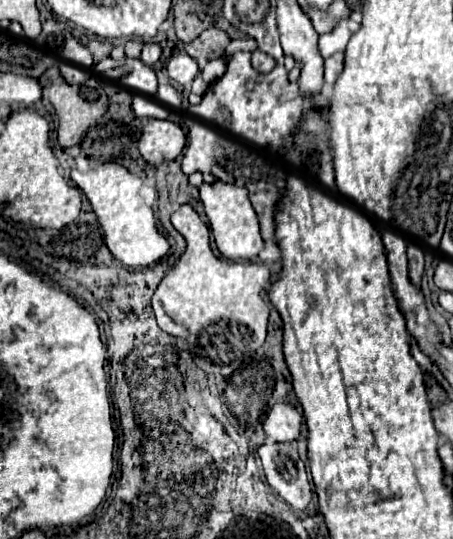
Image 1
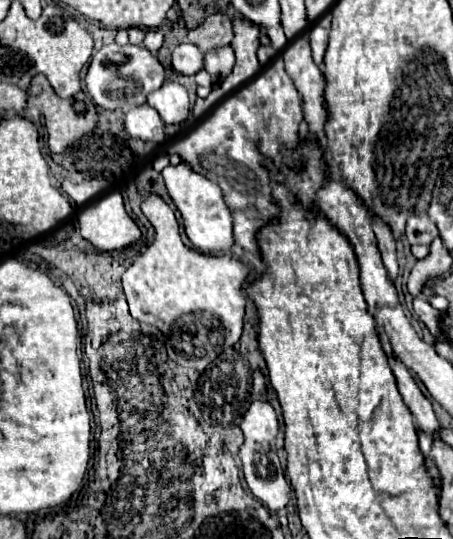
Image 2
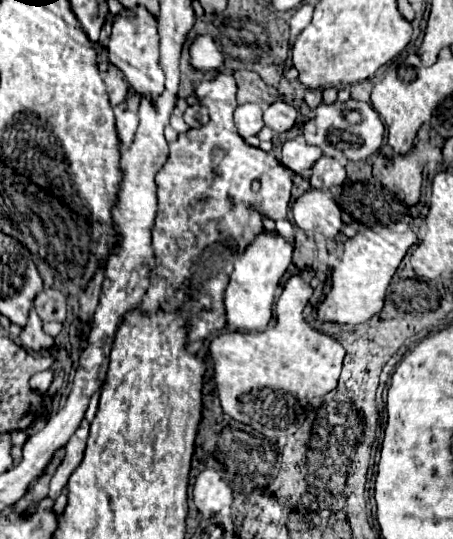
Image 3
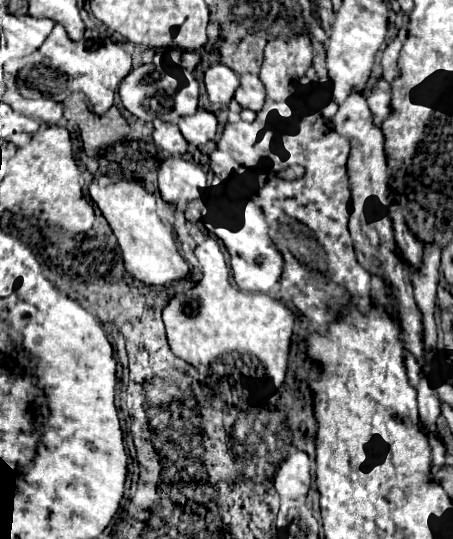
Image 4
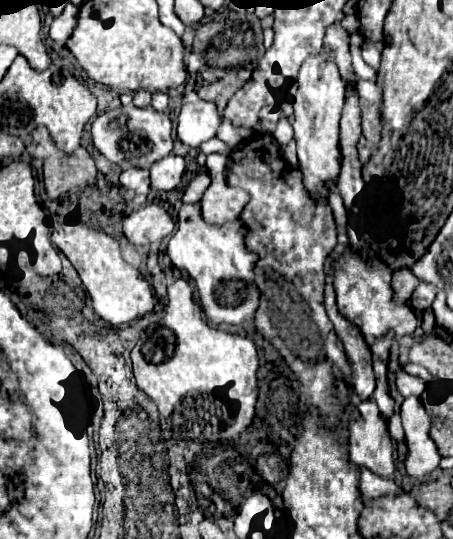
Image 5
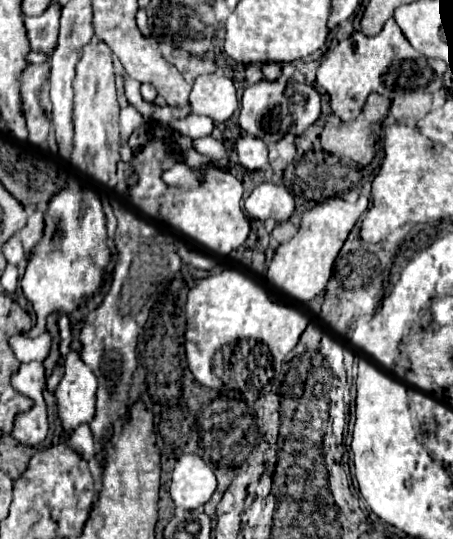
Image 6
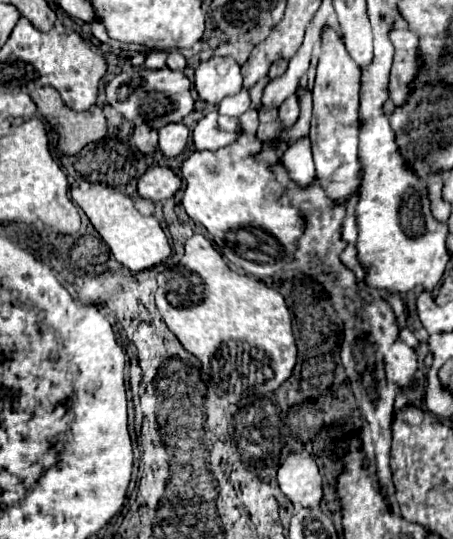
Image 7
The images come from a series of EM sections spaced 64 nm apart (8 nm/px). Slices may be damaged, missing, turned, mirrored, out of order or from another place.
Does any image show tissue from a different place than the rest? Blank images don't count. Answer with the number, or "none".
none

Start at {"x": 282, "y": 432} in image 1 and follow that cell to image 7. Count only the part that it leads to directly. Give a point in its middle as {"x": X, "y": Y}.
{"x": 300, "y": 478}

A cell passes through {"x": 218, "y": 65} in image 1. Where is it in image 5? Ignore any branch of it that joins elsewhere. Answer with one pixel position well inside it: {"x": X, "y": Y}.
{"x": 231, "y": 136}

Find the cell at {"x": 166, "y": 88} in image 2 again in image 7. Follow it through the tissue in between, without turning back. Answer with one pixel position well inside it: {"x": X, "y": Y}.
{"x": 174, "y": 138}

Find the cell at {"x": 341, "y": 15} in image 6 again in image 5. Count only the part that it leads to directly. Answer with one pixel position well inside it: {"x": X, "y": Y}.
{"x": 63, "y": 27}

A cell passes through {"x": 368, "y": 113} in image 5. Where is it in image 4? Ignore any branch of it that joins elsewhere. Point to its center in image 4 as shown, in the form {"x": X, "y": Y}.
{"x": 390, "y": 63}

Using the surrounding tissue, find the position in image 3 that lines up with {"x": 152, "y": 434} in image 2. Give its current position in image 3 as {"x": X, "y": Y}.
{"x": 323, "y": 494}

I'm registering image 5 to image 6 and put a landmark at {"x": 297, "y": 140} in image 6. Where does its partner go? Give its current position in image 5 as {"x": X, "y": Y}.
{"x": 119, "y": 169}

